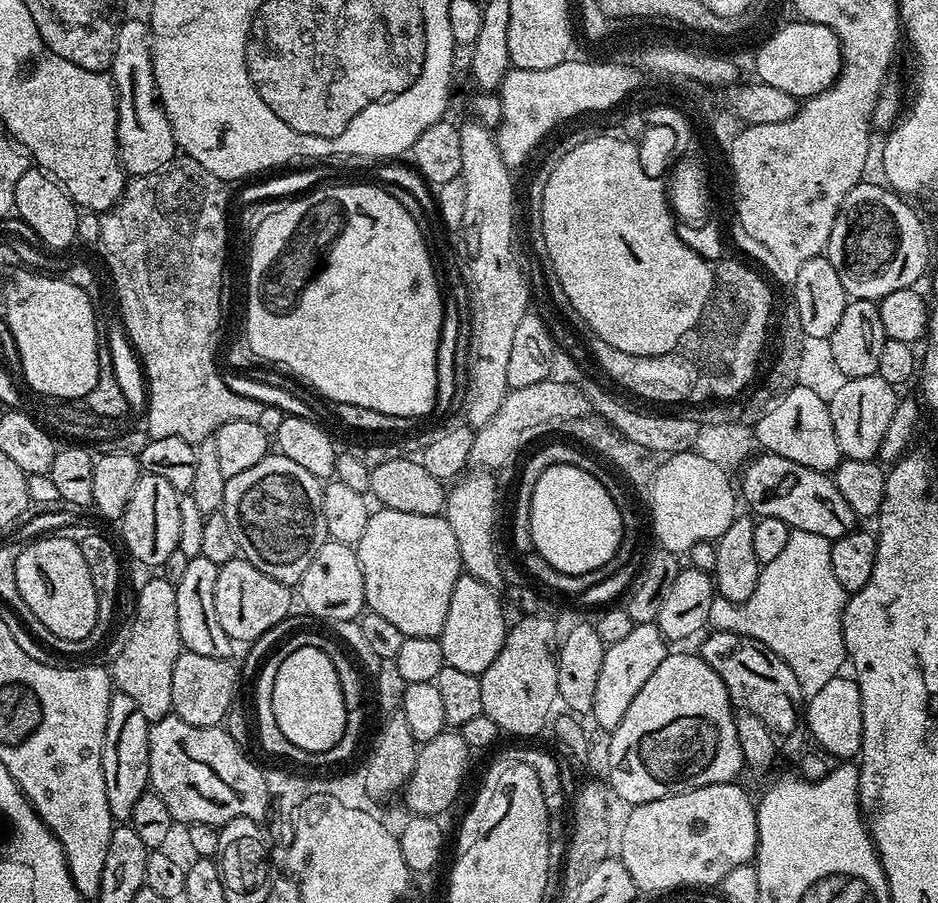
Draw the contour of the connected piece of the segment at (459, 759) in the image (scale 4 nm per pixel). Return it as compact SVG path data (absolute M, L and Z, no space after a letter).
M445 730L434 738L419 745L414 772L408 776L408 783L402 789L404 804L409 813L417 816L439 817L456 800L456 791L464 784L464 775L468 772L470 749L460 737L459 731Z

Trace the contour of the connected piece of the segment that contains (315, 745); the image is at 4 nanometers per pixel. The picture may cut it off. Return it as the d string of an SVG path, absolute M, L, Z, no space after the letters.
M314 646L297 650L296 656L279 667L273 686L273 708L282 734L286 734L294 746L310 752L328 751L339 742L349 710L344 705L343 690L333 663Z

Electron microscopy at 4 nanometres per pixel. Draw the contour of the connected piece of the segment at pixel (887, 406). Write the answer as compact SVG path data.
M880 376L847 379L842 390L828 401L830 422L834 422L834 438L838 438L841 457L850 460L876 460L882 438L890 427L890 418L898 403L897 389Z

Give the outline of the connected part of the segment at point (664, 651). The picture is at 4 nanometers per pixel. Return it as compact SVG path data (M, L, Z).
M655 622L651 624L633 624L630 634L626 634L626 638L605 647L602 670L598 673L598 686L594 690L594 706L590 713L591 719L596 719L598 727L605 728L605 733L608 734L616 729L618 722L622 722L622 718L626 718L626 712L630 710L630 702L634 702L638 690L642 690L642 686L646 686L650 674L654 674L654 670L658 670L658 666L662 666L662 662L669 654L669 641L665 640L664 635L660 633L660 627Z

